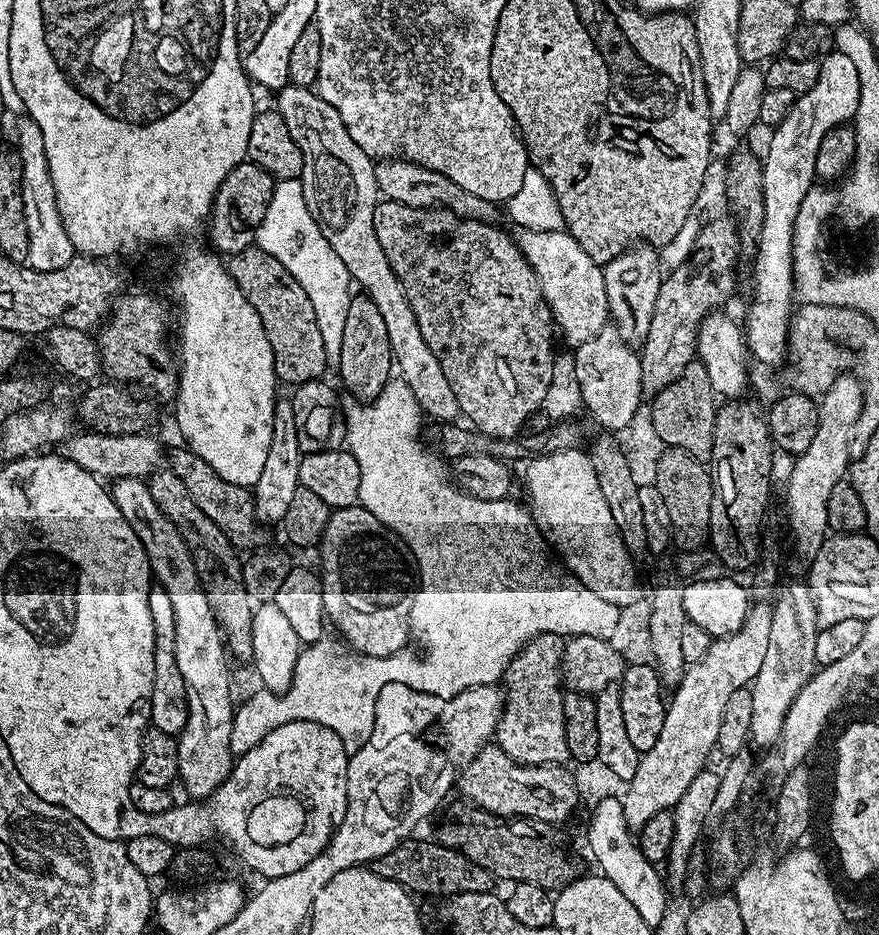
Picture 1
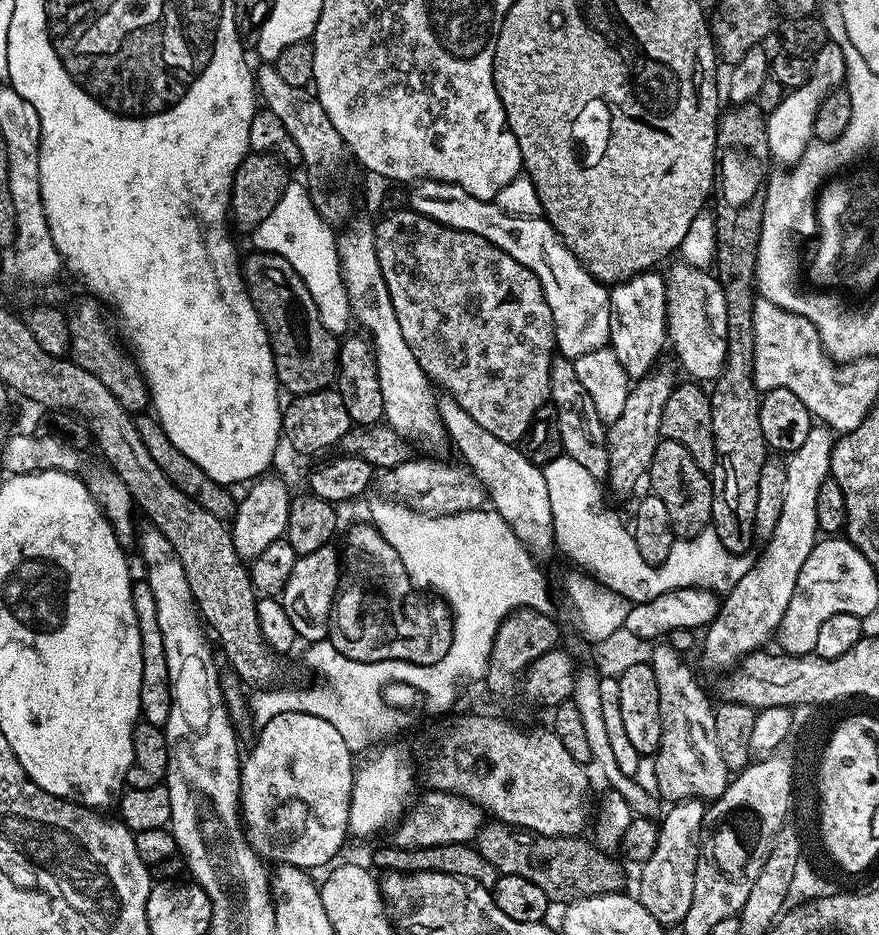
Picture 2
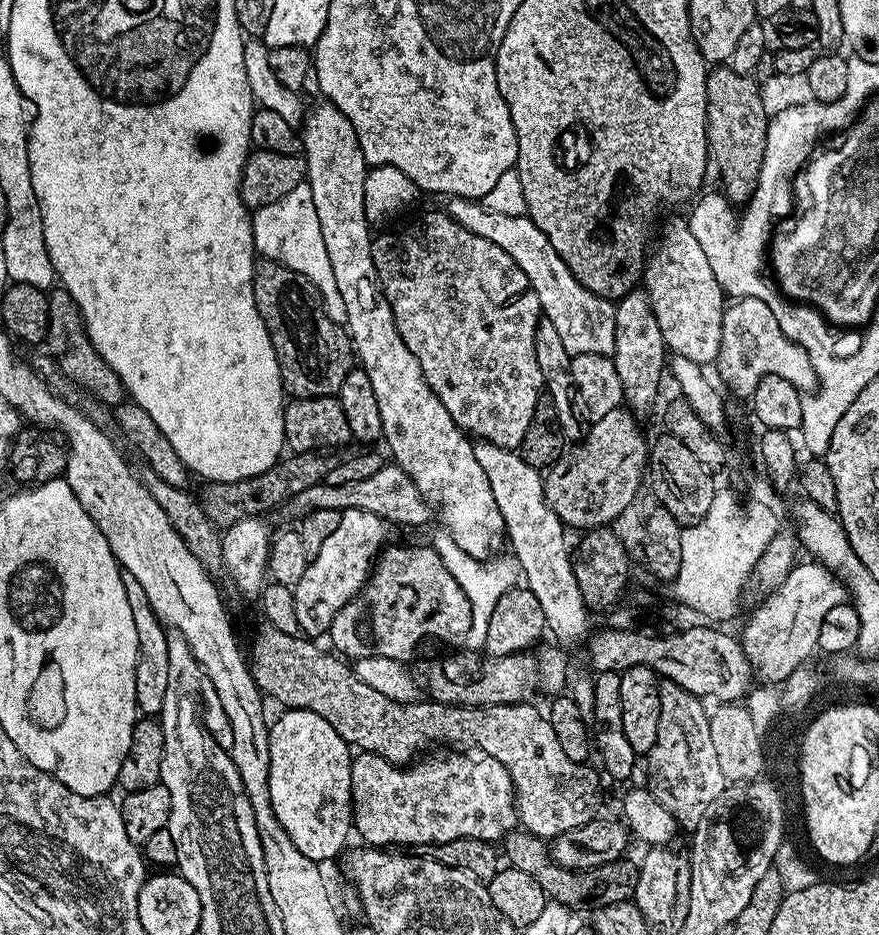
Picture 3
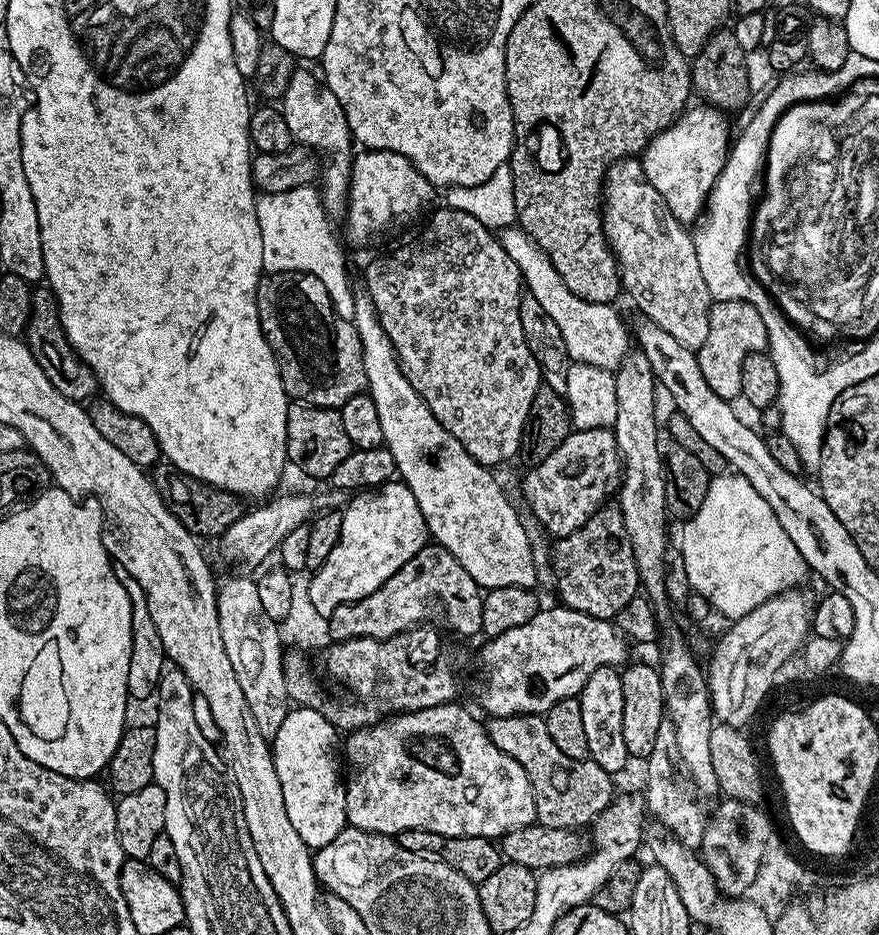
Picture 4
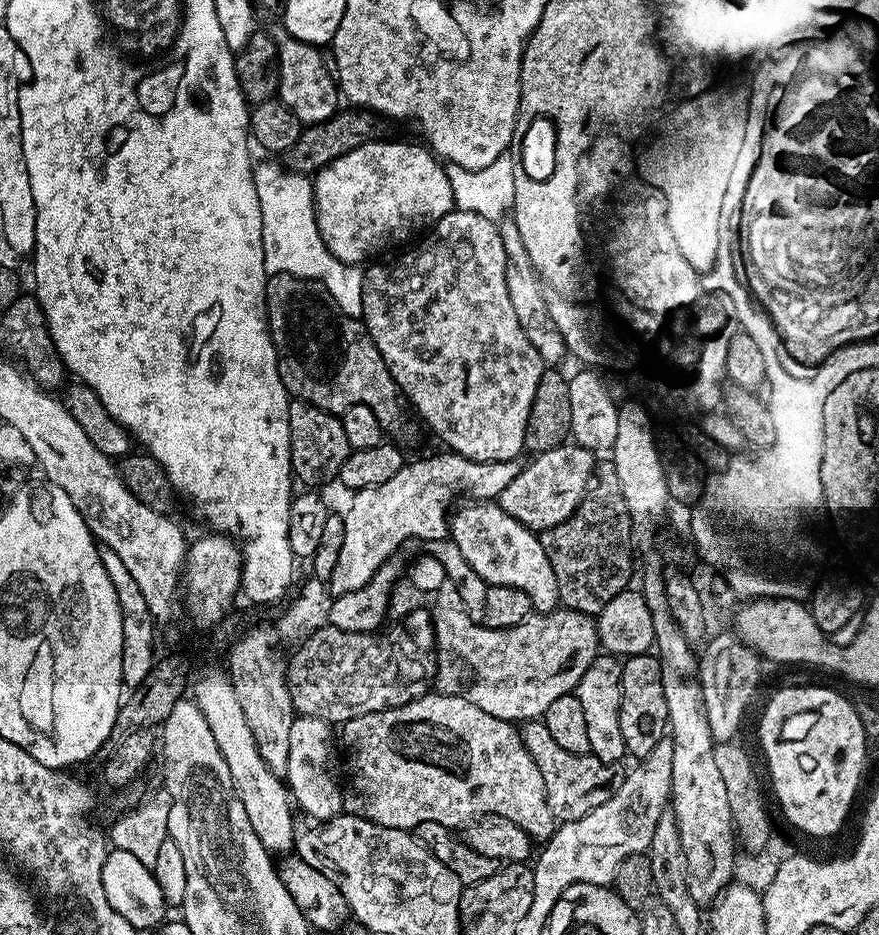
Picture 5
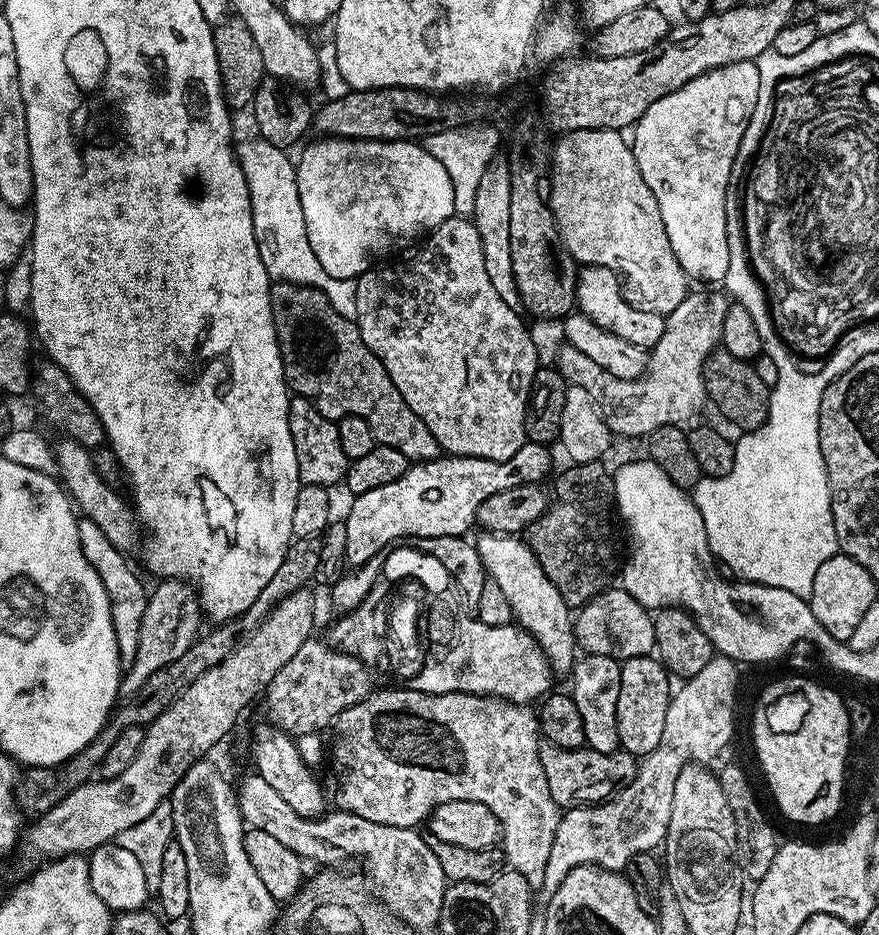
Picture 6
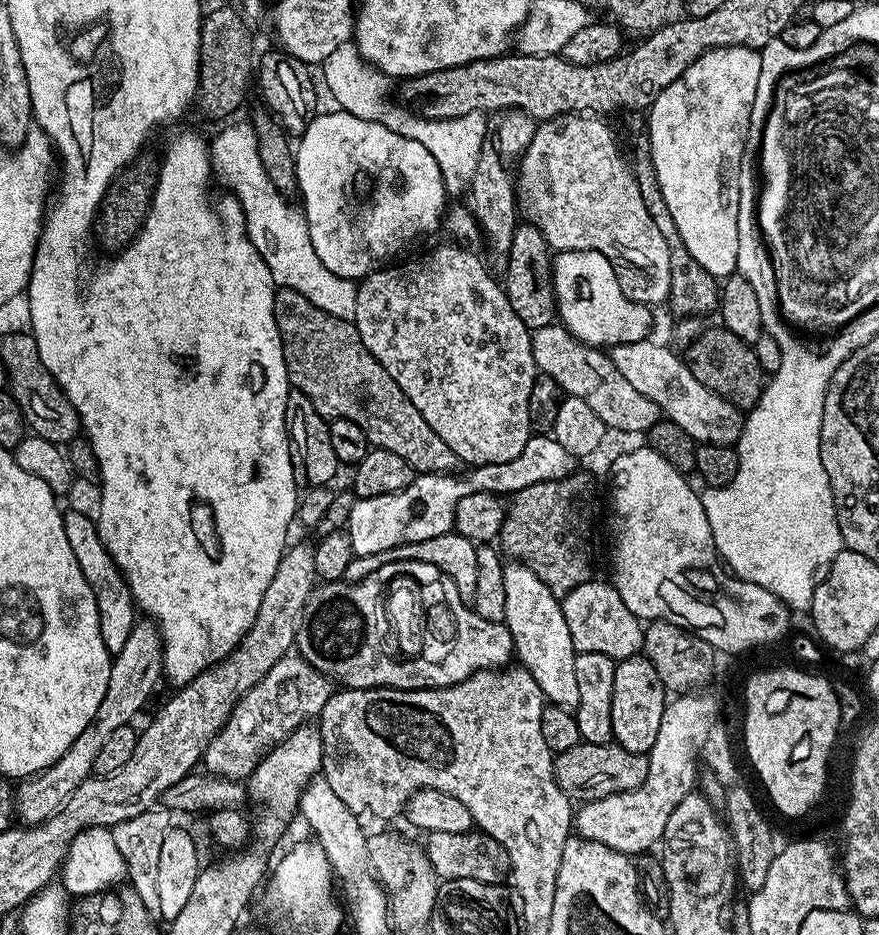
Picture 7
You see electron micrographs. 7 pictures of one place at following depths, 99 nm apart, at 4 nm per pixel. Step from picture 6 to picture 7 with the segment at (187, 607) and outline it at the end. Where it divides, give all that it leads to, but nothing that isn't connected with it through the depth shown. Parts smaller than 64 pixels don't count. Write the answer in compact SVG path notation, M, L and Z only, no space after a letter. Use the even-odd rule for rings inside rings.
M137 619L134 630L130 630L130 638L126 638L126 646L122 646L120 652L112 657L112 669L110 670L110 682L106 682L106 695L98 705L98 714L74 738L70 750L58 758L43 772L19 781L15 789L15 817L27 827L54 818L58 810L66 806L70 794L82 786L82 782L93 775L92 767L94 758L98 758L98 750L102 750L102 742L110 738L113 730L118 726L126 726L135 721L135 716L144 708L144 703L152 696L156 683L162 680L164 670L164 641L160 639L160 629L151 619Z

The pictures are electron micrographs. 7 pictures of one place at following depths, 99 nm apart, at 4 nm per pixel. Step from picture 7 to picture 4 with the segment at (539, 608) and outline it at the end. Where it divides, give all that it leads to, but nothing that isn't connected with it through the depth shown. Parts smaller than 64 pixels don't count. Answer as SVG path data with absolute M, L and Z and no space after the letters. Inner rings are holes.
M366 294L357 295L354 302L352 325L358 330L358 338L362 342L362 360L366 366L366 392L371 396L378 410L378 422L382 422L383 447L394 454L396 471L399 479L414 494L414 502L418 502L418 510L422 510L424 521L428 527L428 535L435 543L444 548L458 562L462 562L462 570L474 578L478 585L495 586L509 584L535 589L536 585L536 556L532 553L532 540L520 521L514 505L508 501L504 488L491 476L489 469L479 464L473 456L434 418L430 406L406 382L406 374L402 374L402 366L396 358L396 351L386 338L386 330L382 330L382 322L378 322L378 314L374 310L371 298Z

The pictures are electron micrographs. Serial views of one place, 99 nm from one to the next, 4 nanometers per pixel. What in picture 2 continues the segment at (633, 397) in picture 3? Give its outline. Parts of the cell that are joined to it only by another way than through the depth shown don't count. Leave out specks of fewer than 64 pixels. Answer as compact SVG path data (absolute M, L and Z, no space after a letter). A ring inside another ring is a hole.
M659 271L639 272L620 283L611 285L610 298L610 334L608 344L614 354L618 354L618 362L622 362L622 370L626 370L629 381L644 379L657 367L656 359L660 351L666 348L668 340L668 286Z

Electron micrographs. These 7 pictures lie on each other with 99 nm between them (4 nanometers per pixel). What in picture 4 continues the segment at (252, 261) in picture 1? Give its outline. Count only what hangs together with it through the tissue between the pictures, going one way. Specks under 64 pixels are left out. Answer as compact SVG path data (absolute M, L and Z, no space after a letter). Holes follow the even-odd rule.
M269 272L261 275L256 291L258 318L266 342L276 359L282 386L293 401L319 408L340 409L350 398L367 389L366 366L362 360L362 342L351 320L337 314L326 286L314 274L305 272Z

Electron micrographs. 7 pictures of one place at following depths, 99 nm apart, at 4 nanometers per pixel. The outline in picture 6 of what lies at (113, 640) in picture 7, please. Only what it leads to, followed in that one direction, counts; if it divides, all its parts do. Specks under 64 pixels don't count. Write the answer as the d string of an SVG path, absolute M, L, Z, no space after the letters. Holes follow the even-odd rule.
M87 518L77 519L78 542L82 542L82 554L86 554L86 562L94 566L98 578L102 578L102 586L106 586L106 598L110 602L110 618L114 626L114 638L118 642L118 654L121 665L127 666L134 662L134 654L138 648L138 630L142 630L142 614L146 614L146 602L150 595L149 589L144 589L140 576L128 565L129 557L119 552L106 538L106 530L98 526L98 522Z

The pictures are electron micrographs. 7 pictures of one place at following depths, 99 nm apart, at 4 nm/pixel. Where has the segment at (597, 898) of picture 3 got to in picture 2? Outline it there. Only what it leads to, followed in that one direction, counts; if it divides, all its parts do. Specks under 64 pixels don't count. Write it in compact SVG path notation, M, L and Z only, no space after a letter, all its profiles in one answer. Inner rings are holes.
M499 822L485 823L476 835L474 847L494 866L497 873L502 876L521 876L526 882L534 882L546 894L549 901L560 903L560 906L567 906L574 900L590 898L598 894L610 894L621 891L625 886L624 872L612 861L613 857L604 853L596 845L580 836L543 836L537 832L530 832L523 828L514 828L511 824Z

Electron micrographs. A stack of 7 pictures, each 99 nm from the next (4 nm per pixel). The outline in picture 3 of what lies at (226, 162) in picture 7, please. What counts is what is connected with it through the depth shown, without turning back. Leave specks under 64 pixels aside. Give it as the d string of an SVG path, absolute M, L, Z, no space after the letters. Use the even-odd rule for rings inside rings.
M308 183L294 186L294 190L286 194L286 198L278 202L270 202L270 206L255 209L251 217L257 253L265 260L277 260L282 266L301 272L320 291L328 317L343 322L346 318L346 306L342 302L342 294L338 294L338 285L334 283L334 269L330 266L330 254L326 254L326 242L322 242L322 226L318 226L318 213L314 211L314 194L310 194Z

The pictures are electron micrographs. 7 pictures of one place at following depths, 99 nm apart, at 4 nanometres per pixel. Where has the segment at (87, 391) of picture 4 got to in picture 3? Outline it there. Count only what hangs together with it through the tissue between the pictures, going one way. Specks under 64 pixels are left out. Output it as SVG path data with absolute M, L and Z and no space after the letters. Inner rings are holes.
M53 287L48 292L48 335L46 337L46 349L52 355L54 363L60 367L60 372L68 380L73 380L80 388L85 388L92 396L97 396L104 404L115 406L125 403L126 393L124 383L114 374L114 370L94 350L94 342L84 329L84 319L70 294L64 288Z

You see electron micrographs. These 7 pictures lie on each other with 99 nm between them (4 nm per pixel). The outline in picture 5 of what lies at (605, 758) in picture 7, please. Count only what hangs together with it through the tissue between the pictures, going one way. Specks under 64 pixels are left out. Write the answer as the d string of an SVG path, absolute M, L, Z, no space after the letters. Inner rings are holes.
M543 719L527 721L519 733L530 758L534 758L534 766L538 766L538 774L542 774L542 782L546 786L546 802L557 821L582 818L582 814L594 810L594 806L602 806L602 802L612 797L618 783L617 769L613 765L604 764L591 754L579 756L570 754L570 750L562 750L562 746L550 738L550 730L546 730Z

